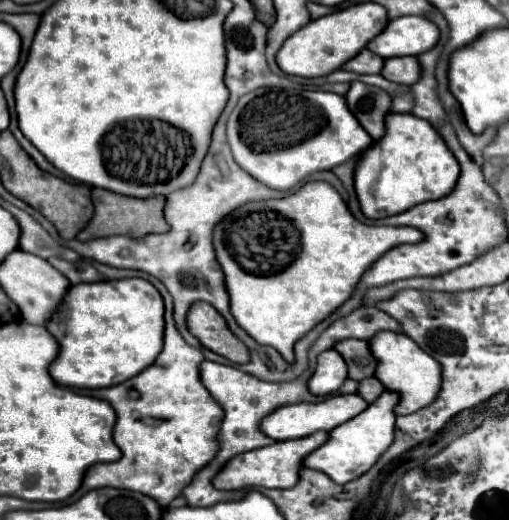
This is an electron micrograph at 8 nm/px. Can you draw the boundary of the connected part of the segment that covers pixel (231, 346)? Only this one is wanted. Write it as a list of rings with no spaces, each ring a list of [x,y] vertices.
[[[192,303],[186,313],[188,331],[210,351],[230,359],[232,363],[246,363],[250,359],[246,345],[226,327],[226,321],[210,303]]]

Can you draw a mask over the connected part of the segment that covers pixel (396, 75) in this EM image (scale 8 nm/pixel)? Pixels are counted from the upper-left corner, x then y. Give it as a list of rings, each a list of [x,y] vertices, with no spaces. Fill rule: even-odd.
[[[402,57],[402,59],[386,59],[382,65],[384,79],[400,83],[400,85],[412,85],[418,81],[420,67],[416,57]]]

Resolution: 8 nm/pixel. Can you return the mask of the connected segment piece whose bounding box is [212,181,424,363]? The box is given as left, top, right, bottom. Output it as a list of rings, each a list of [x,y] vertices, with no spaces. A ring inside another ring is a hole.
[[[308,181],[296,193],[282,199],[244,203],[218,221],[212,235],[216,259],[224,271],[224,283],[230,295],[230,313],[256,343],[278,349],[288,363],[294,363],[294,343],[352,295],[364,271],[378,257],[400,243],[418,243],[422,239],[424,235],[414,227],[360,223],[352,217],[338,191],[326,181]],[[242,255],[260,265],[242,265]]]

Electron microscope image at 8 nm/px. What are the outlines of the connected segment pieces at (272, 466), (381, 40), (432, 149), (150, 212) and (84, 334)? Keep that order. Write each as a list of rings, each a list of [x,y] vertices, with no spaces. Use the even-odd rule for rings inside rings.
[[[316,431],[314,435],[308,435],[306,439],[292,439],[292,441],[276,441],[272,445],[266,445],[258,451],[246,451],[226,467],[222,467],[222,473],[214,477],[214,487],[224,489],[224,491],[234,491],[234,489],[250,489],[250,487],[266,487],[266,489],[290,489],[298,483],[298,471],[302,469],[302,459],[316,451],[322,443],[326,443],[328,433],[326,431]]]
[[[404,15],[390,19],[386,29],[376,35],[366,47],[386,57],[400,57],[400,55],[420,55],[422,51],[432,49],[438,43],[440,31],[438,27],[420,17],[420,15]]]
[[[388,113],[386,135],[374,141],[354,167],[354,189],[362,213],[368,219],[384,219],[402,213],[422,201],[448,195],[460,175],[460,165],[434,127],[410,113]]]
[[[92,189],[92,201],[96,205],[94,217],[90,219],[88,227],[84,227],[76,235],[78,241],[90,241],[96,237],[110,237],[110,235],[144,237],[148,233],[166,233],[170,229],[164,219],[164,213],[162,213],[164,203],[166,203],[166,199],[162,195],[150,197],[150,199],[134,199],[134,197],[126,197],[126,195],[114,195],[114,191],[106,191],[106,189]]]
[[[112,279],[70,285],[46,329],[58,341],[60,353],[50,363],[50,377],[58,385],[100,389],[138,375],[162,351],[164,301],[146,279]]]

